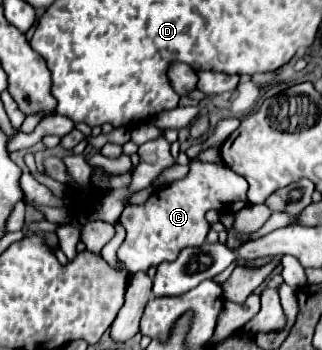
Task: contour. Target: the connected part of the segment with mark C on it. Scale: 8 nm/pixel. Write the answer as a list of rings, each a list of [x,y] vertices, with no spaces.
[[[191,162],[189,174],[155,190],[141,206],[125,208],[119,222],[127,230],[127,238],[117,250],[117,258],[129,268],[131,274],[157,268],[161,262],[171,262],[183,248],[201,246],[207,236],[205,212],[209,208],[245,208],[247,206],[247,182],[223,162],[201,164]]]

